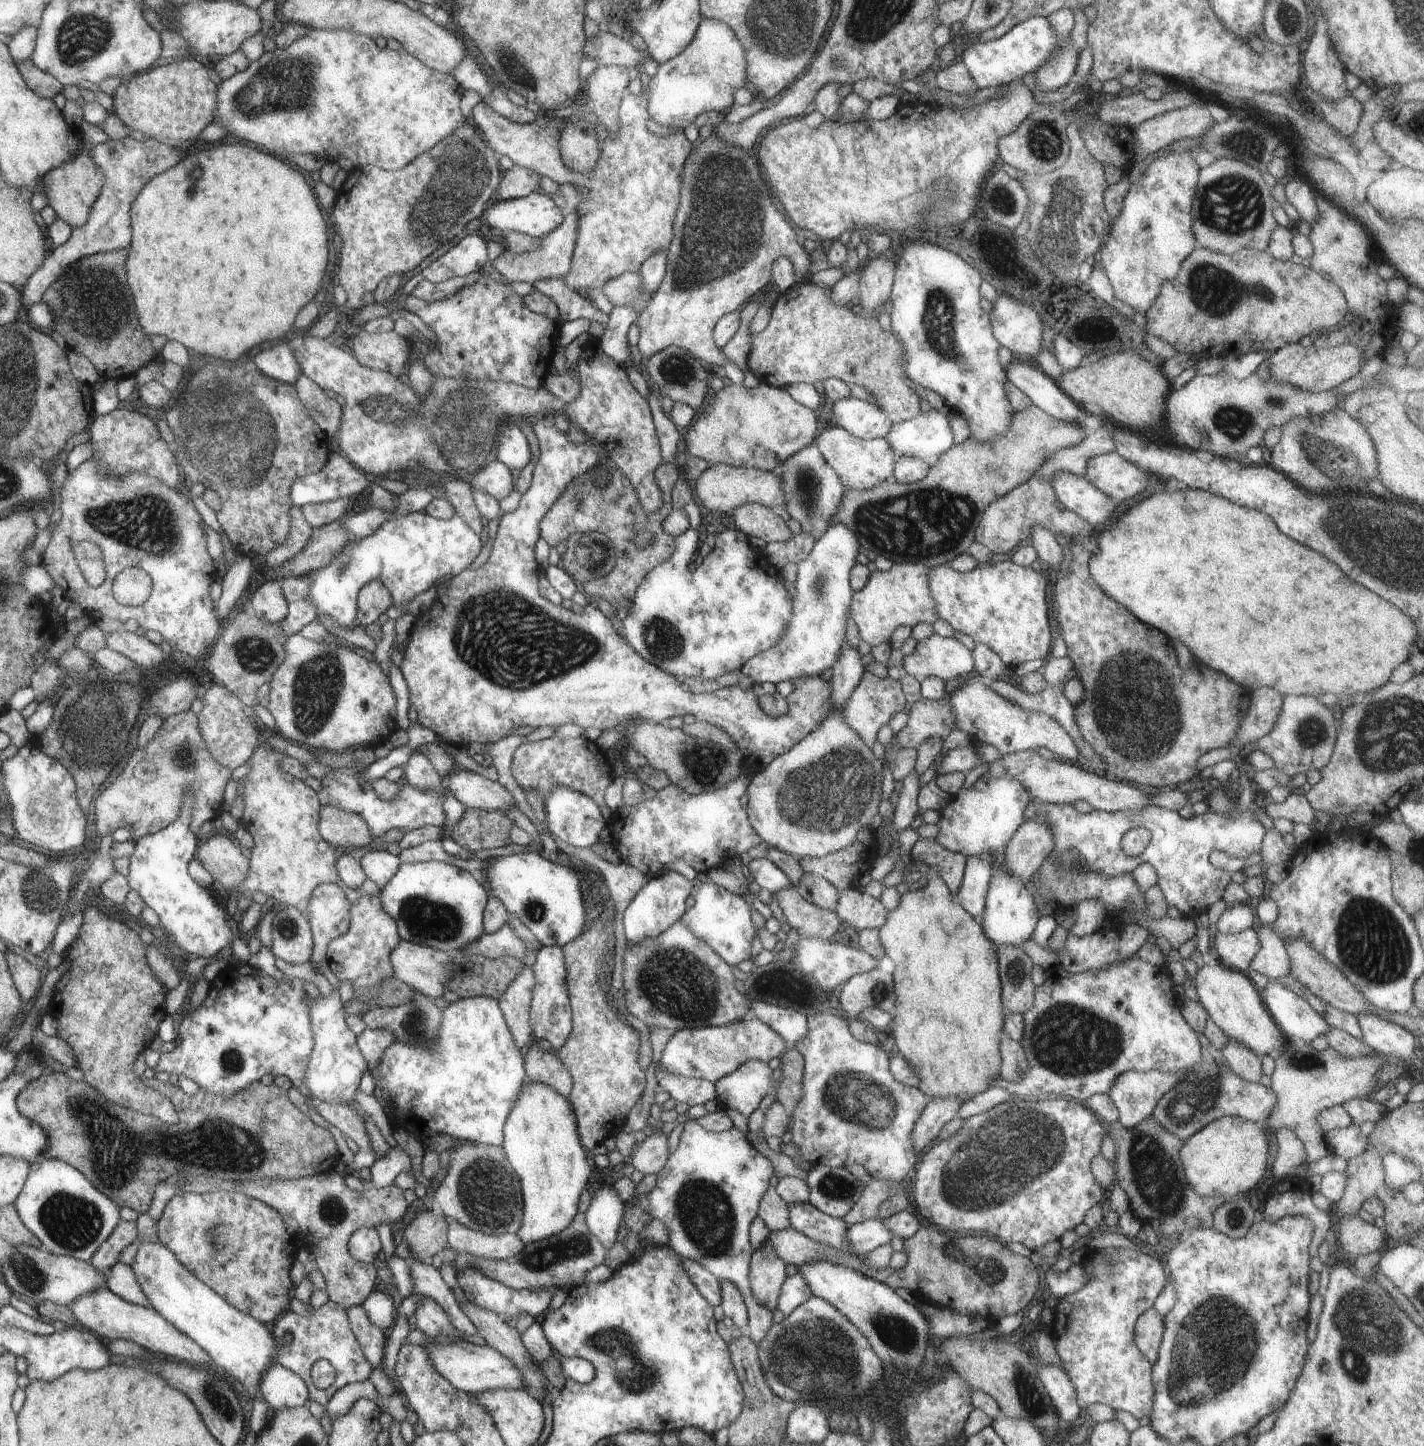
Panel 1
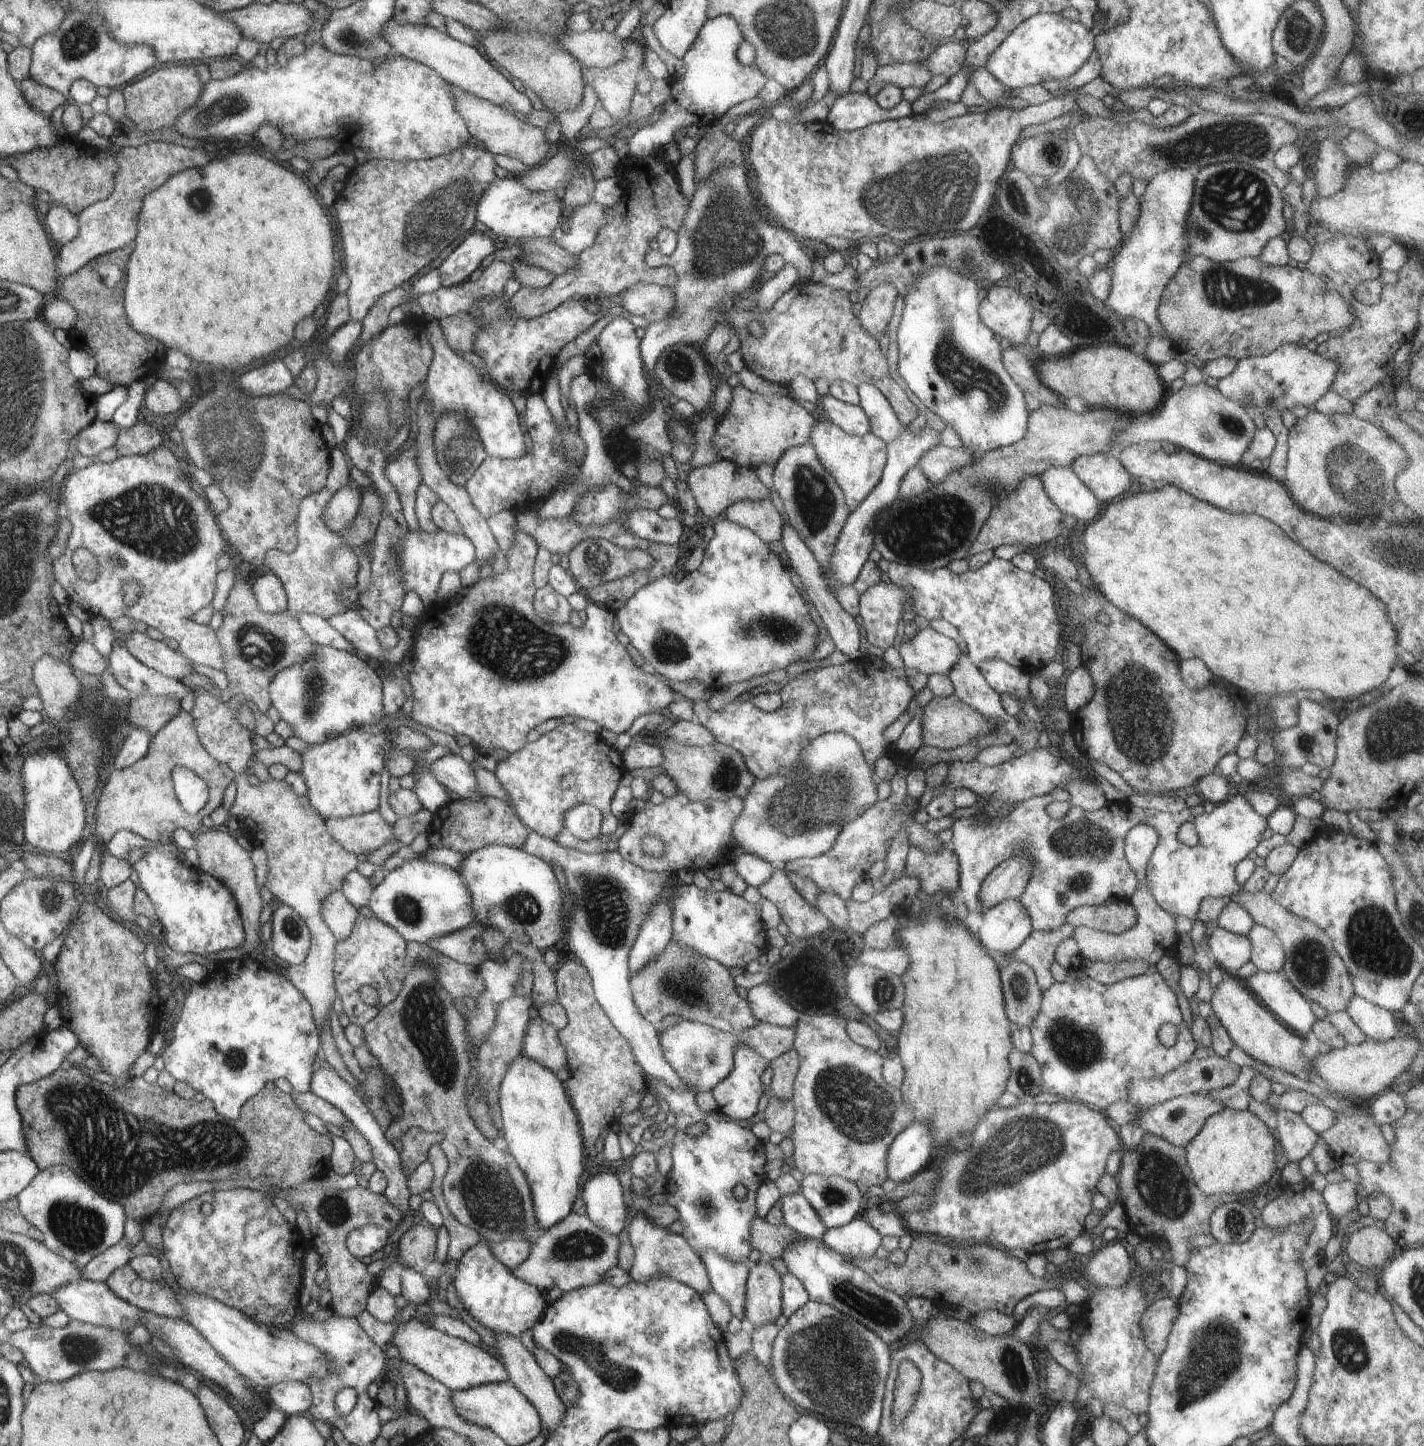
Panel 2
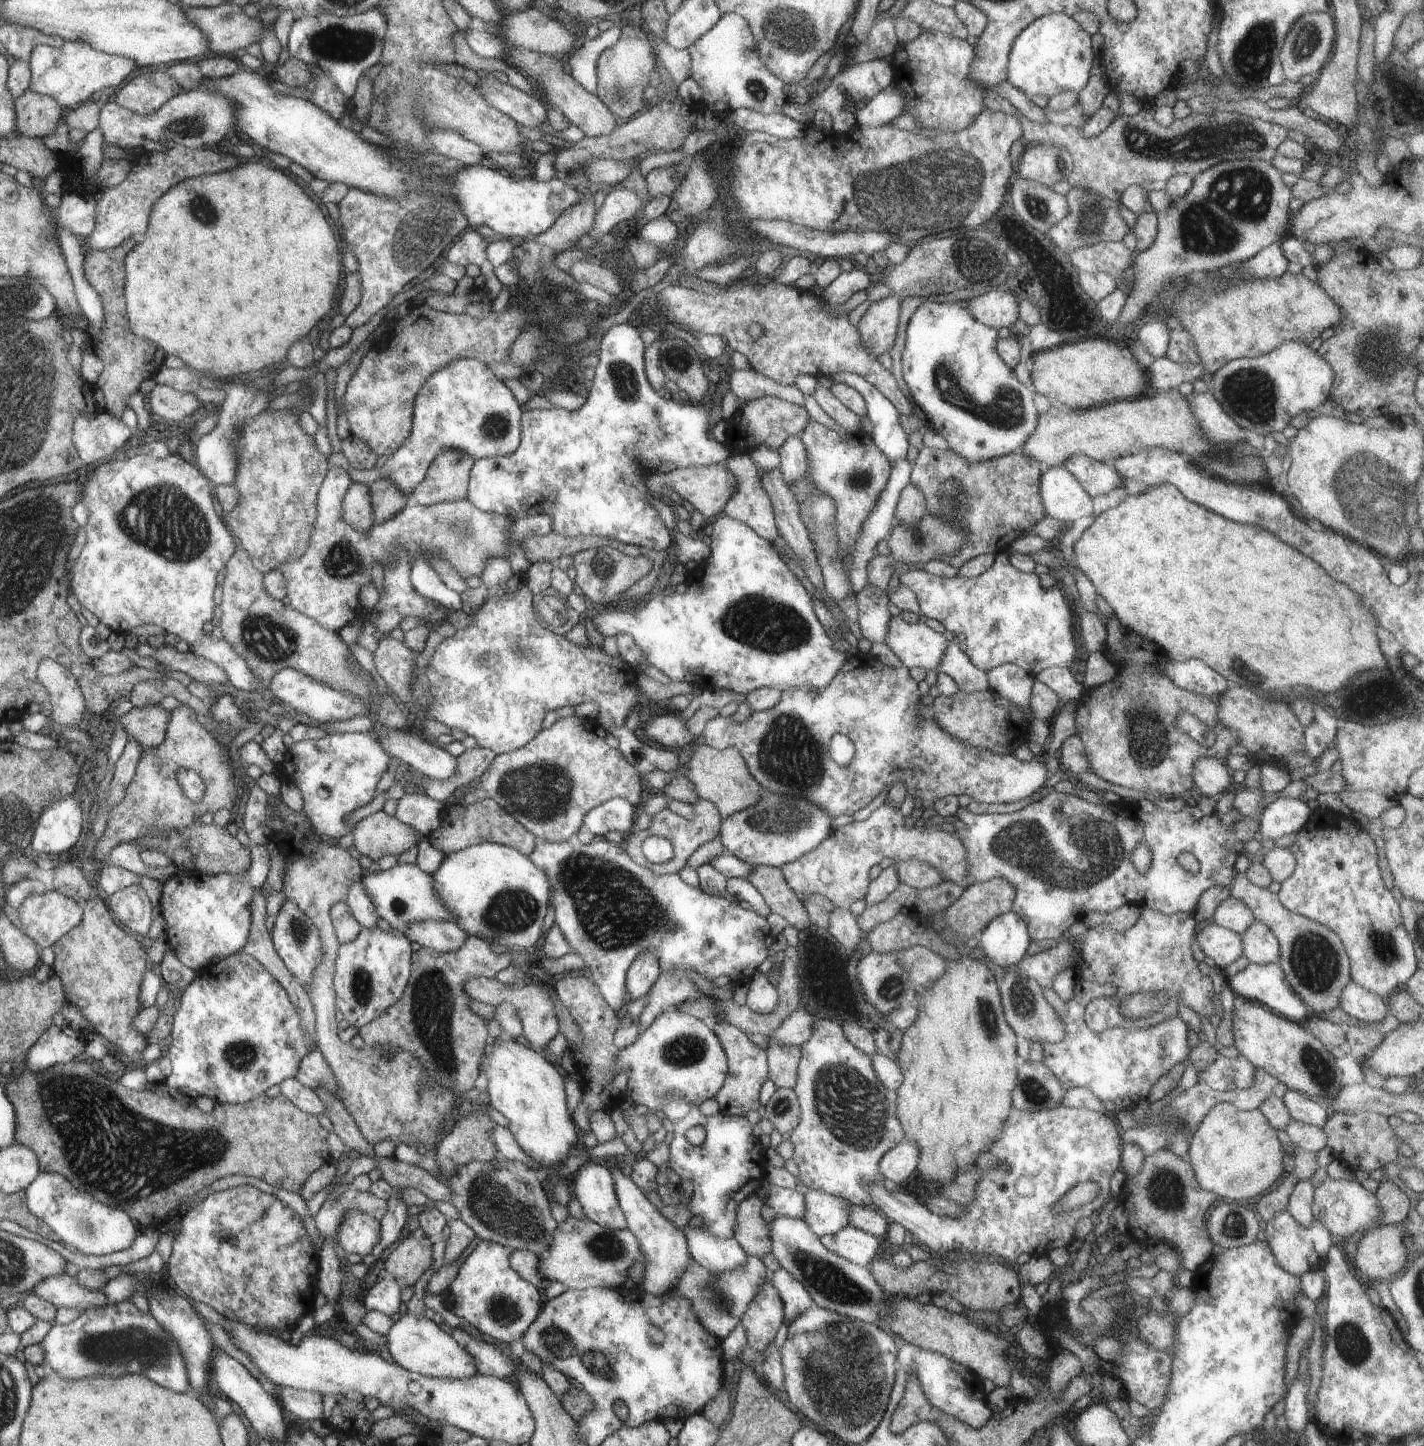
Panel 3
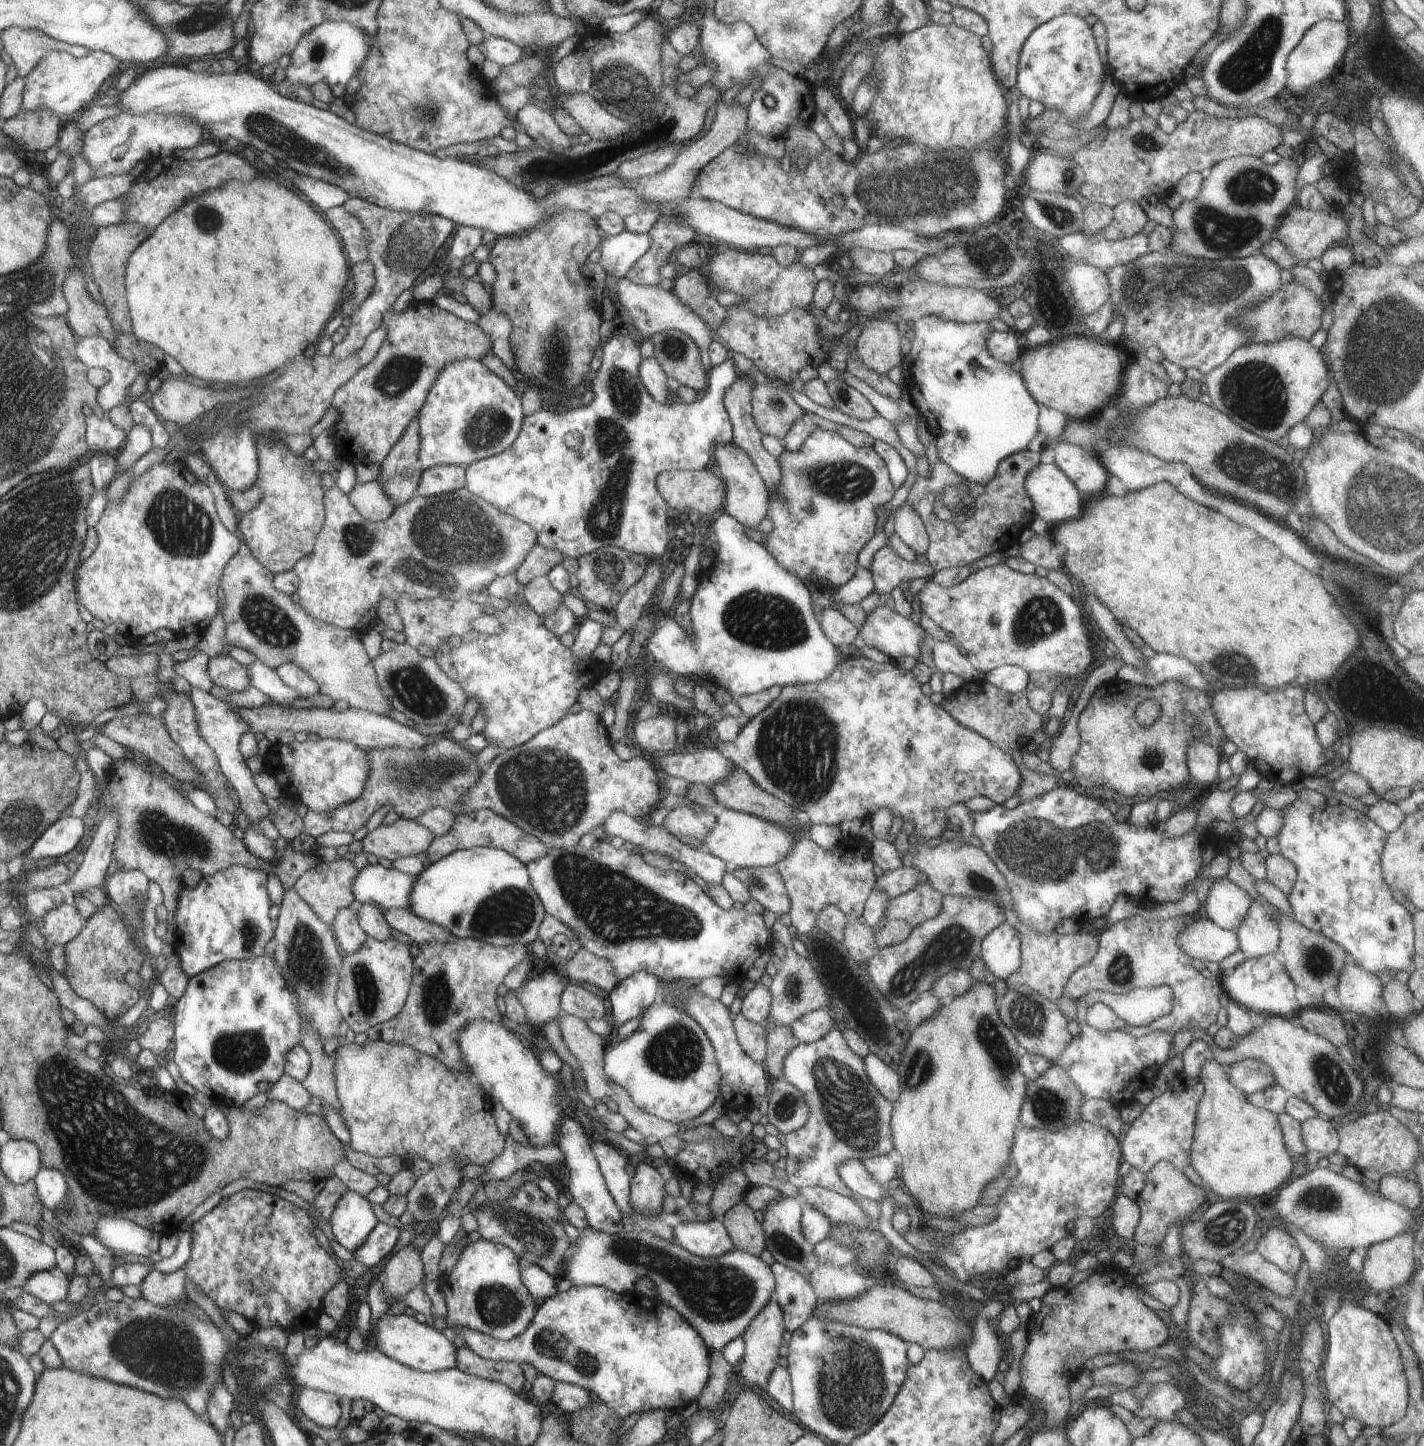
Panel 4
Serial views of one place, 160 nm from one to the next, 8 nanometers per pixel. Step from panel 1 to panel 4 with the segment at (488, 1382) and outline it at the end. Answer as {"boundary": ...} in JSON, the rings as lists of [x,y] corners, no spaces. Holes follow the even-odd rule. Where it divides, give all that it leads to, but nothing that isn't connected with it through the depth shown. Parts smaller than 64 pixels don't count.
{"boundary":[[[384,1313],[376,1322],[376,1328],[370,1332],[370,1336],[376,1341],[379,1351],[383,1351],[388,1358],[403,1363],[419,1371],[441,1371],[453,1369],[454,1346],[448,1342],[448,1338],[438,1332],[438,1329],[430,1328],[426,1323],[416,1322],[412,1316],[396,1316],[394,1313]]]}

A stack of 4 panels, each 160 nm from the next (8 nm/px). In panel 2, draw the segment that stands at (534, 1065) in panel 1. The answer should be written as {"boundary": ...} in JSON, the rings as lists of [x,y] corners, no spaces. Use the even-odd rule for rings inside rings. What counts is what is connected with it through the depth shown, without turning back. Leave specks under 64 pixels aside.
{"boundary":[[[535,1009],[523,1038],[523,1051],[524,1056],[550,1068],[560,1079],[566,1081],[571,1075],[558,1031],[546,1019],[539,1017]]]}

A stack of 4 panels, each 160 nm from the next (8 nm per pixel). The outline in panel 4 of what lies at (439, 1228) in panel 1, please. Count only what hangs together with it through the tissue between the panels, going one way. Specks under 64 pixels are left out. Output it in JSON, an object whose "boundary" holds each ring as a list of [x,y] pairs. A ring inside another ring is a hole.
{"boundary":[[[408,1244],[394,1254],[384,1266],[386,1282],[383,1283],[383,1290],[390,1297],[401,1297],[408,1294],[418,1284],[422,1283],[424,1272],[422,1262],[412,1244]]]}

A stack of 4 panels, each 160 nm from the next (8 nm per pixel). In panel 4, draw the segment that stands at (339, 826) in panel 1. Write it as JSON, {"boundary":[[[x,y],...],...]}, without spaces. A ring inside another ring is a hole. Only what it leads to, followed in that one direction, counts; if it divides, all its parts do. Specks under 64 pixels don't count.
{"boundary":[[[400,818],[393,825],[382,823],[372,832],[368,831],[361,842],[364,853],[395,861],[400,857],[422,856],[435,838],[435,834],[418,821]]]}

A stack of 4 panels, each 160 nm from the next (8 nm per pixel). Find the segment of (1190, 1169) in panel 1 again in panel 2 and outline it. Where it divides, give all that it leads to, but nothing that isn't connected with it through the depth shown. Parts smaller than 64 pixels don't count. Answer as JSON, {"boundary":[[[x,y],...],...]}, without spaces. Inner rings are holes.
{"boundary":[[[1224,1107],[1219,1113],[1209,1116],[1185,1149],[1194,1182],[1208,1196],[1254,1193],[1274,1176],[1277,1169],[1276,1139],[1264,1121],[1249,1110],[1235,1111]]]}

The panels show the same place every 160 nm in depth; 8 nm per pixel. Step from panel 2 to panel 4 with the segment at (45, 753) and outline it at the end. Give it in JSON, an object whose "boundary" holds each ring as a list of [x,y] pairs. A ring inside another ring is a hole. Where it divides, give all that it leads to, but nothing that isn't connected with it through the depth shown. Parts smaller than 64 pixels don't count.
{"boundary":[[[64,816],[48,828],[26,853],[27,865],[40,858],[58,858],[74,850],[84,834],[84,820],[78,817]]]}

